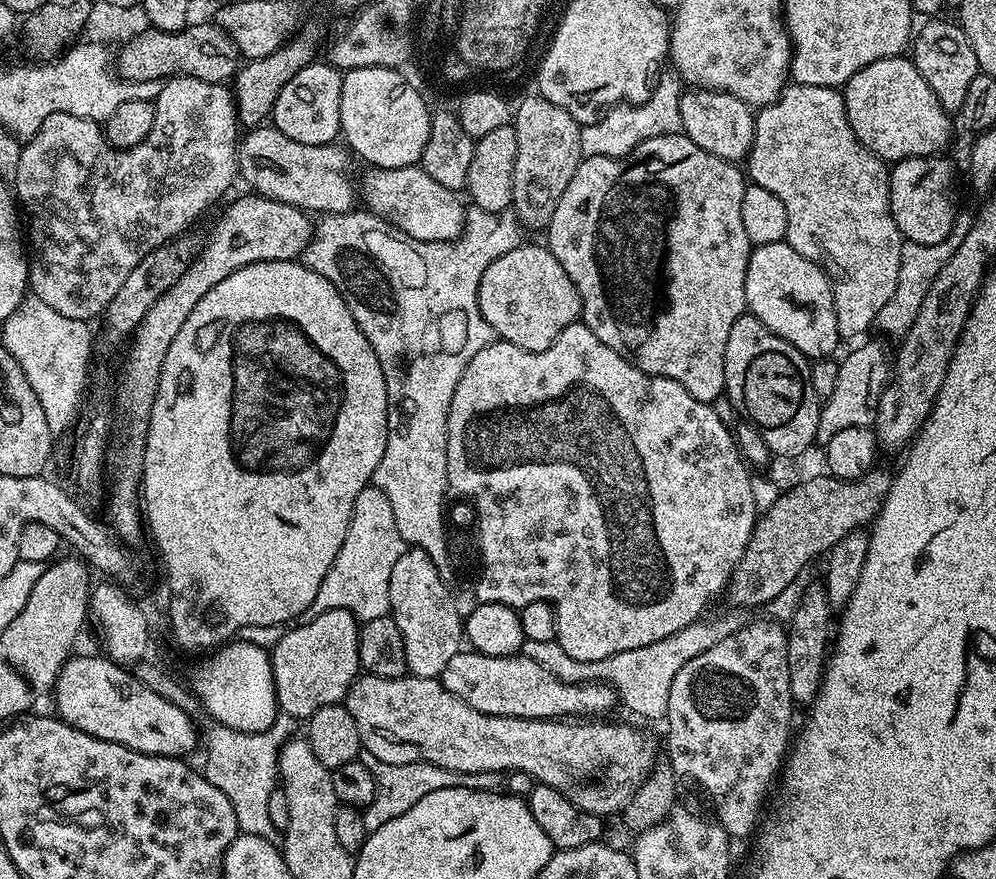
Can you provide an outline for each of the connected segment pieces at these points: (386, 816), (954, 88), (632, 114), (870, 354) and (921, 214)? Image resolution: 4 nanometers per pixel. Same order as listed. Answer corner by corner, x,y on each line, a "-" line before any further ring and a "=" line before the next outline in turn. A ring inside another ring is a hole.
361,749
359,754
360,761
373,774
375,780
375,796
370,806
363,809
363,822
365,822
369,831
377,829
378,826
385,825
389,820
404,814
410,810
415,802
432,794
435,790
468,788
478,789
480,791
499,791
504,780
499,772
454,772
445,768
434,766
430,763
384,763
380,758
375,757
370,751
=
929,19
921,28
919,25
910,44
910,59
922,74
922,78
926,78
926,86
934,90
938,102
942,102
949,114
954,114
966,99
966,90
976,73
980,71
980,67
978,58
974,58
974,49
971,48
966,34
960,29
959,23
952,21
951,24
948,20
940,19
=
675,74
661,75
656,81
656,88
650,98
641,104
628,104
627,106
613,106
601,115
599,120
593,120
580,130
580,151
584,156
625,156
634,150
634,146
641,144
646,138
658,138
662,134
674,134
682,129
682,110
680,109
680,94
682,81
=
864,344
856,348
845,360
839,361
838,382
834,386
834,394
823,401
818,430
816,431
816,444
823,446
838,434
838,430
846,430
850,426
859,428
872,428
876,422
876,411
880,395
884,392
890,380
890,356
884,353
880,344
=
943,155
915,156
895,161
888,178
890,210
901,237
910,244
942,242
956,221
956,172

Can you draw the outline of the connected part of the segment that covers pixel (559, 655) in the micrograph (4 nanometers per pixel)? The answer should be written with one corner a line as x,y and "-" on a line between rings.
736,610
724,612
713,620
701,618
696,623
670,634
670,638
662,638
658,642
650,642
650,646
638,646
638,650
622,650
622,654
614,654
610,658
602,658
598,662
578,662
578,658
570,658
566,650
555,640
550,642
530,642
525,640
522,654
550,670
568,684
586,684
599,682
608,684
616,691
619,703
625,704
636,716
644,720
663,721
668,715
670,702
670,686
674,682
674,674
690,662
690,658
698,658
702,650
710,650
710,646
718,646
722,638
734,634
741,626
741,613

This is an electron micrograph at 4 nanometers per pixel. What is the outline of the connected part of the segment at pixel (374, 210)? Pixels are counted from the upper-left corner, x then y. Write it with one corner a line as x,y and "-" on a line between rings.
419,166
411,168
374,168
369,167
368,173
358,180
358,196
363,207
374,216
379,216
387,224
394,225
398,231
406,233
415,240
457,240
464,233
466,204
463,204
457,193
451,192
446,186
434,182
430,174

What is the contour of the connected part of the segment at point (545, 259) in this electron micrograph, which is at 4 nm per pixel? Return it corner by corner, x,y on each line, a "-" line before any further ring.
521,242
502,258
490,262
478,286
478,306
499,339
531,352
546,350
566,326
581,319
578,290
570,282
570,274
562,270
558,258
543,243

